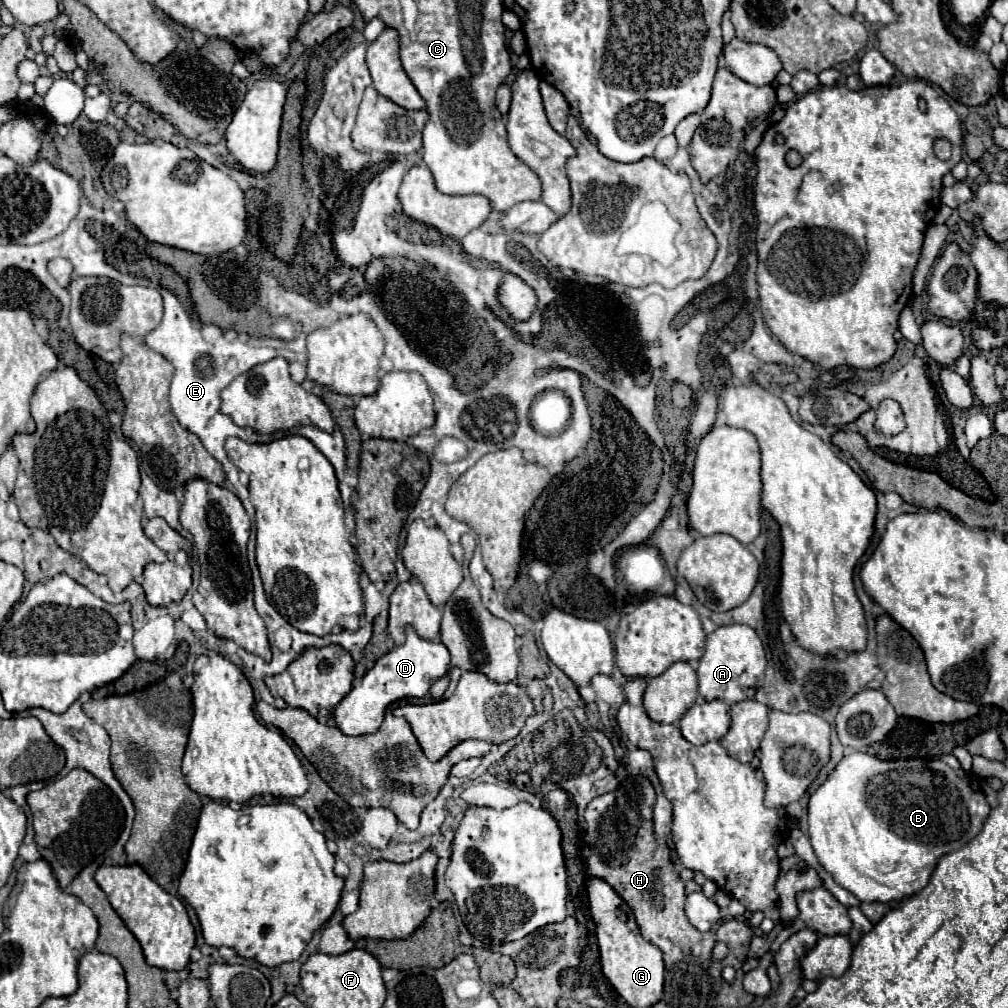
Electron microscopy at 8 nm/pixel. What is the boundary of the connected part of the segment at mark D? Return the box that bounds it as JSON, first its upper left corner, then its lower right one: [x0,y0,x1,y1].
[335,626,449,736]

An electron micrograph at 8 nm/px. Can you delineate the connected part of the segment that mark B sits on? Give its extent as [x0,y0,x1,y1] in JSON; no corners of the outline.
[807,752,991,902]

